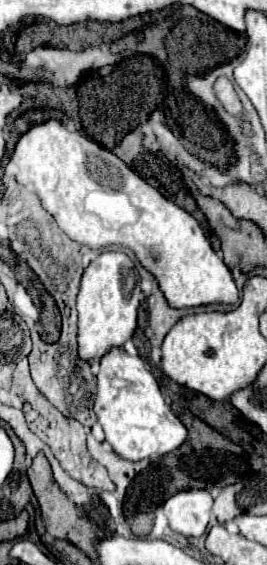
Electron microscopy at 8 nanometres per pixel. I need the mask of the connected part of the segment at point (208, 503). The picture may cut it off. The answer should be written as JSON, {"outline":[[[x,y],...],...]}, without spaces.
{"outline":[[[206,489],[180,491],[164,503],[164,515],[172,531],[184,537],[200,537],[212,515],[212,495]]]}

